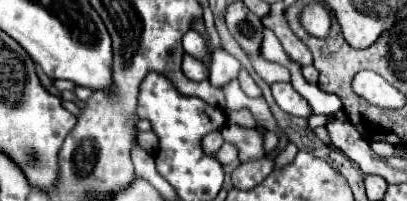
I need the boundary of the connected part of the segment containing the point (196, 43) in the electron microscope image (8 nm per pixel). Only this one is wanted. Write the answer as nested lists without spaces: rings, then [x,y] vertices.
[[[189,30],[189,32],[183,36],[183,48],[185,48],[185,52],[191,54],[191,56],[193,56],[193,50],[197,50],[197,48],[203,46],[203,42],[201,42],[201,38],[199,38],[197,34],[199,34],[199,32]]]

